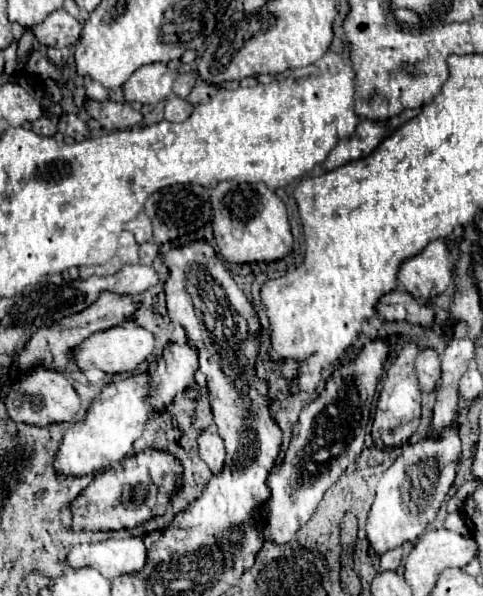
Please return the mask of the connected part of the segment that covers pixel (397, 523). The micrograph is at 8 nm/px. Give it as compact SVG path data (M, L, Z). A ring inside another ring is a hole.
M455 428L443 430L443 438L439 440L425 438L403 448L403 454L385 470L377 484L377 496L365 524L369 556L381 556L405 542L415 542L427 530L453 484L459 452L461 440Z

